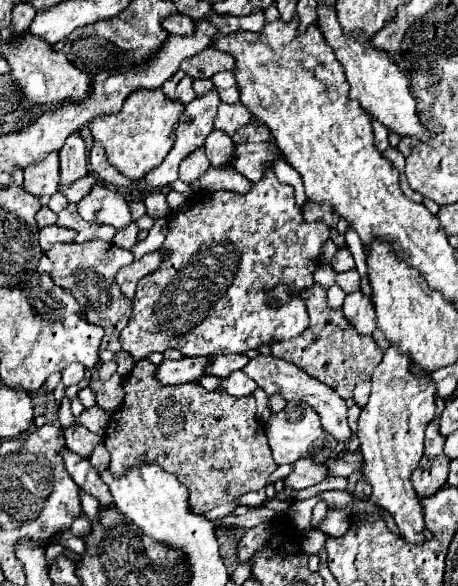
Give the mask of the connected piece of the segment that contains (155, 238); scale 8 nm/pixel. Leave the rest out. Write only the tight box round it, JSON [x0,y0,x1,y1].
[132,217,170,259]

